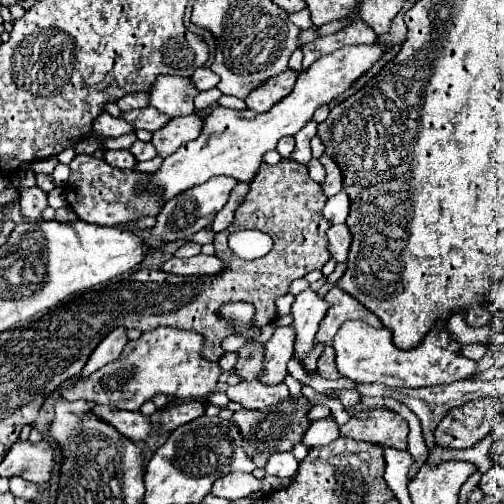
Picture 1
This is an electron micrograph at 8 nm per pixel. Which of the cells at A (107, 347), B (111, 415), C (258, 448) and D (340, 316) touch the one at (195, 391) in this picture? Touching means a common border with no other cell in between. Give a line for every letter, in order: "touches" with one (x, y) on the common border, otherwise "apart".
A: touches (106, 364)
B: touches (116, 407)
C: apart
D: apart

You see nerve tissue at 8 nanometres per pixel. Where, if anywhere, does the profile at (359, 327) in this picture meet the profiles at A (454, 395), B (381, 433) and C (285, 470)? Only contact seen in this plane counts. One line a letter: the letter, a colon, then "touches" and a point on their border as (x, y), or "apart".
A: touches (410, 387)
B: apart
C: apart

